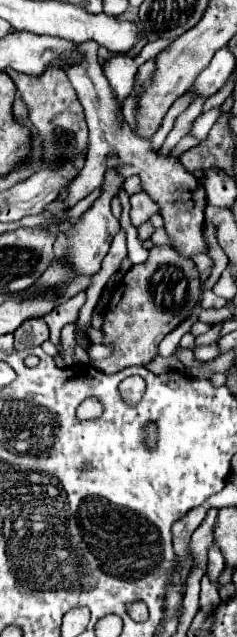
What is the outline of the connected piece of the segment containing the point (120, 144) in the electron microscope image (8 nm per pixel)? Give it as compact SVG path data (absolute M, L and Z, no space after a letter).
M96 41L76 43L82 51L82 57L72 65L64 65L64 71L78 93L78 99L84 107L86 123L90 129L90 143L86 163L80 175L68 187L68 197L64 201L54 201L46 207L48 213L58 213L62 209L74 207L80 199L92 193L96 187L102 185L104 175L108 169L116 169L124 177L140 175L142 189L152 197L152 201L160 207L160 215L164 219L164 231L172 247L186 259L192 259L198 253L208 253L208 243L204 239L204 209L206 209L206 191L200 181L180 163L178 157L160 157L156 151L150 149L150 141L132 133L128 123L122 119L118 123L118 103L114 93L102 75L102 67L98 63L98 45Z

